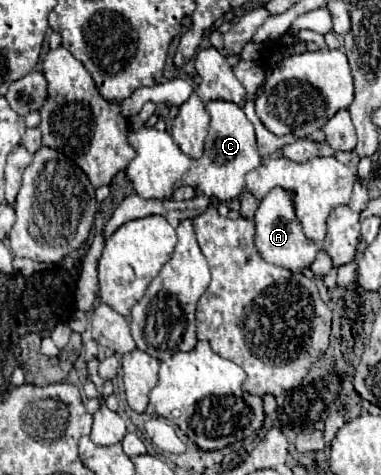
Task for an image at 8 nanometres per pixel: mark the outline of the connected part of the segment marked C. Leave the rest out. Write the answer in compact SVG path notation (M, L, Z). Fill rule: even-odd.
M147 102L139 116L129 118L129 142L135 146L137 156L127 166L127 176L139 196L145 198L169 198L181 186L193 186L197 192L217 198L219 202L229 202L239 198L245 190L245 174L261 166L261 156L257 152L257 140L253 124L247 120L243 108L233 102L207 102L210 115L209 136L205 140L205 152L201 158L189 158L173 142L169 133L148 128L146 122L154 114L155 104Z

